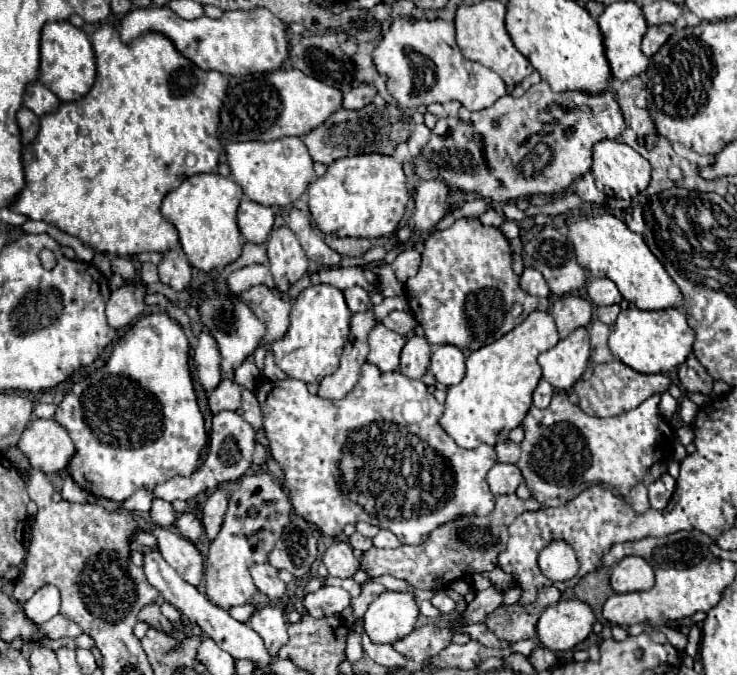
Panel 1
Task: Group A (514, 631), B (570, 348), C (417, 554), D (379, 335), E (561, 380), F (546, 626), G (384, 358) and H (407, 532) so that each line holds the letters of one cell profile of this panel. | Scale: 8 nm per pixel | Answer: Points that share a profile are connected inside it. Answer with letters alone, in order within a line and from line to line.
A
B E
C
D G
F
H

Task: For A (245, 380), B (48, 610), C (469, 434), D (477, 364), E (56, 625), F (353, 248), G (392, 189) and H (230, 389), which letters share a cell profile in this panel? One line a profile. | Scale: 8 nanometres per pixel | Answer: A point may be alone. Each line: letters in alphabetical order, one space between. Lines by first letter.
A
B
C D
E
F
G
H

